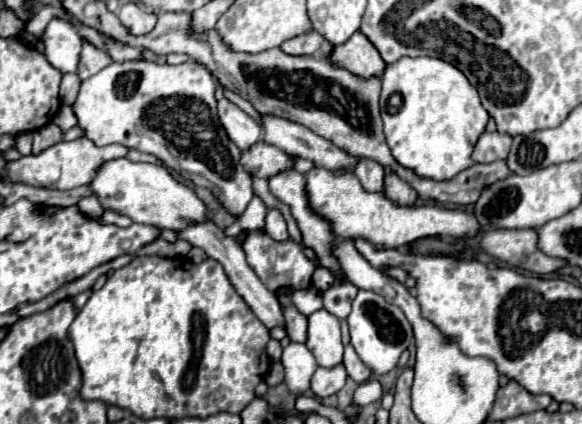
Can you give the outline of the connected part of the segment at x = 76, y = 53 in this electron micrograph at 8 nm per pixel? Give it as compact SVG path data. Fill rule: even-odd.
M54 17L44 33L42 33L42 41L44 41L44 53L46 53L46 45L48 45L48 61L60 69L62 73L74 73L78 67L78 59L80 59L80 49L82 49L82 37L78 35L78 31L74 29L72 23Z

